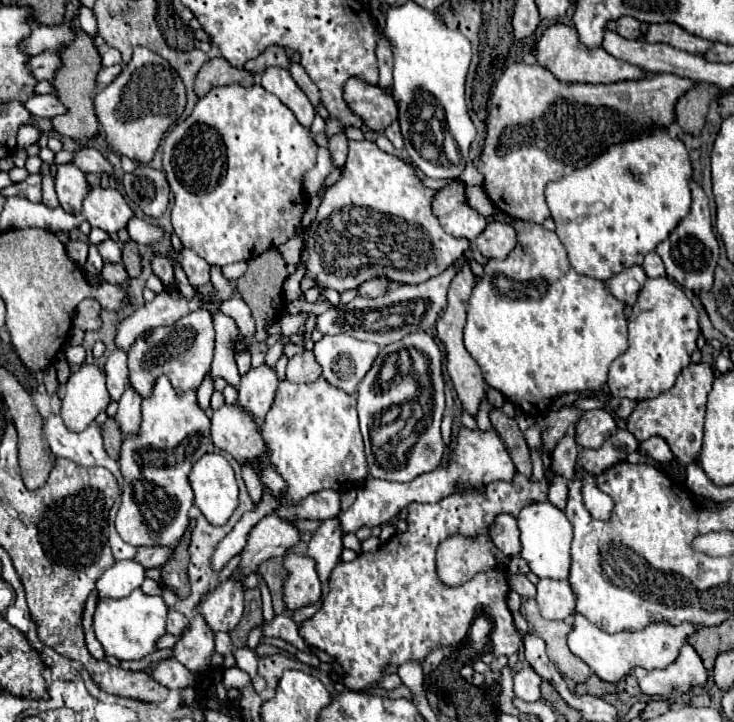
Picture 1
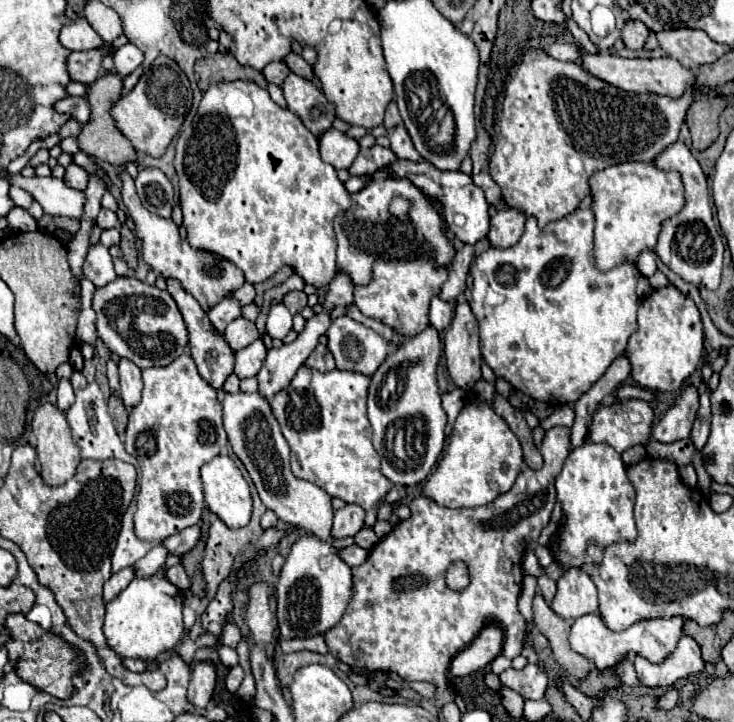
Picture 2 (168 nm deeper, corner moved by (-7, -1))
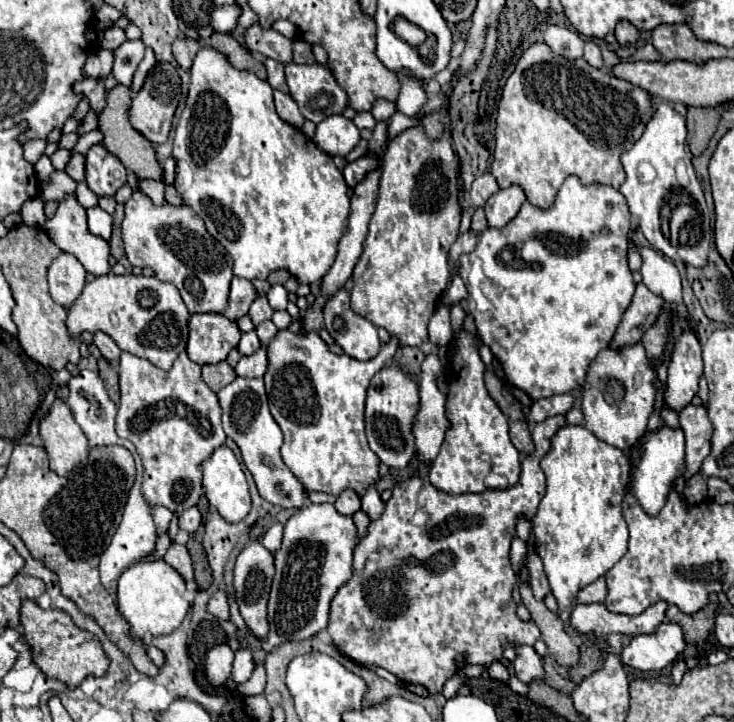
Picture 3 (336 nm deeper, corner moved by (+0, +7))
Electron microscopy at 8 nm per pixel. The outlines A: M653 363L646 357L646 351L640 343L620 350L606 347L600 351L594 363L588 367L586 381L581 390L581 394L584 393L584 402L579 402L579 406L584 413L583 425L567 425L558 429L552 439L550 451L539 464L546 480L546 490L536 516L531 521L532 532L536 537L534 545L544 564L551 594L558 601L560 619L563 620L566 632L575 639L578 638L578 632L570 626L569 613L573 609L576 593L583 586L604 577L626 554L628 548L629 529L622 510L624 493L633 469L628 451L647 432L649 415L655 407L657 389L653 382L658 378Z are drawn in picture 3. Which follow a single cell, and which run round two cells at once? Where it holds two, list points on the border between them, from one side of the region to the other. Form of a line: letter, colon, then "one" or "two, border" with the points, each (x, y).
A: two, border (583, 424), (601, 439), (627, 452)

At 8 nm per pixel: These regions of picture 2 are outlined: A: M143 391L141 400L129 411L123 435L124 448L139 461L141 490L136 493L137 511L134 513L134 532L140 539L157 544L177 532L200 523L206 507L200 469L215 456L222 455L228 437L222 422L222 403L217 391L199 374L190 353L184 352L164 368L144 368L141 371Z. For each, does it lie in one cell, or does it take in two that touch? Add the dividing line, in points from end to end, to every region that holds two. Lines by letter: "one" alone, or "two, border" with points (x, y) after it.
A: one

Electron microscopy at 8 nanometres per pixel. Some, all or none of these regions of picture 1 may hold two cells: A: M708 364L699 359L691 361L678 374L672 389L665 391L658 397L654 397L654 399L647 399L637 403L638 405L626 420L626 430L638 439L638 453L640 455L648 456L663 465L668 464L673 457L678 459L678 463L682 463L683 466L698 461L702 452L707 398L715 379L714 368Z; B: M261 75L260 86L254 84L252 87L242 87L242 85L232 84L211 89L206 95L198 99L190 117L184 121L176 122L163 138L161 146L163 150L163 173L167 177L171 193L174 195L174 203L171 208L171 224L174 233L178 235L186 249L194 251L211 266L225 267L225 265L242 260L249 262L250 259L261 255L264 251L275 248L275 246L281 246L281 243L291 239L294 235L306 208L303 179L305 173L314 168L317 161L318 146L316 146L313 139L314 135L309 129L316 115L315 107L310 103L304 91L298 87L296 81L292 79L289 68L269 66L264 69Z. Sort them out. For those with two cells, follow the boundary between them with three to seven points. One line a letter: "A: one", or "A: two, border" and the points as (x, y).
A: two, border (639, 442), (651, 435), (659, 435), (665, 441), (673, 456)
B: two, border (260, 86), (263, 86), (277, 96), (291, 110), (295, 118), (304, 127), (308, 128)

